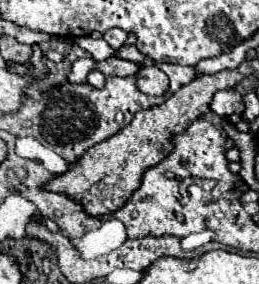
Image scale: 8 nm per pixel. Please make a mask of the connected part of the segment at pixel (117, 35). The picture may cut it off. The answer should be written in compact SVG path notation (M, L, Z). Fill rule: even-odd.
M108 29L104 33L104 41L112 47L112 49L120 49L128 39L128 33L122 31L122 29Z

